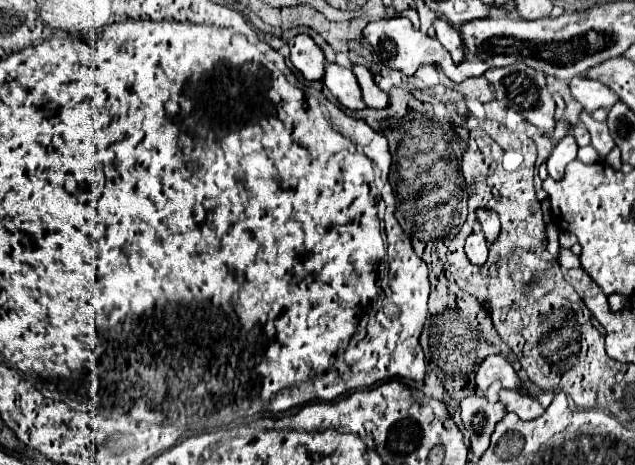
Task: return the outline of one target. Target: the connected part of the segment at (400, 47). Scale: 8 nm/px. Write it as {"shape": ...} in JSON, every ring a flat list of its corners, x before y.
{"shape":[[393,17,393,19,381,19,381,21,367,23,367,27,363,29,363,39,375,49,375,53,379,55,379,59,385,65,399,69,405,75,413,75,415,69,425,63,433,63,433,65,441,67,449,79,455,73,455,63,453,63,451,55,445,51,445,47,441,47,441,43,435,37,429,37,429,35,417,31,411,25,411,21,405,17]]}

